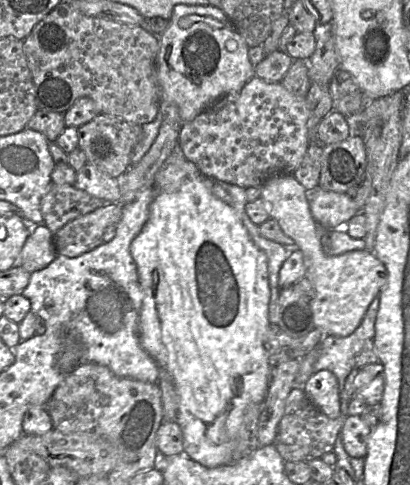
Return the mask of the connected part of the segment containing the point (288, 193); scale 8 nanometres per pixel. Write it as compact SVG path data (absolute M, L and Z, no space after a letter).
M277 174L268 178L261 186L260 199L265 203L270 219L278 223L303 254L306 277L314 289L310 307L315 328L330 336L345 337L354 332L386 283L385 266L367 250L328 256L322 249L320 226L311 215L306 190L293 174Z

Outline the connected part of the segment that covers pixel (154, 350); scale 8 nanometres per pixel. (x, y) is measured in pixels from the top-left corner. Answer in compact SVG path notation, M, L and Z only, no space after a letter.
M180 151L178 156L172 153L155 177L153 188L156 194L150 205L149 217L141 232L132 241L130 253L137 266L139 284L143 291L139 313L140 342L160 368L164 368L173 379L179 398L176 422L183 432L184 454L207 468L216 468L231 463L233 438L238 432L246 409L250 405L262 405L268 393L273 370L268 359L267 344L270 288L264 252L253 243L233 207L213 196L203 184L203 178L207 177L204 177L196 165L188 161Z

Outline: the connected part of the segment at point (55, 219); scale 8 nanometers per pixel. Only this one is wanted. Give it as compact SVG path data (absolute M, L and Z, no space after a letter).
M51 184L41 199L43 224L52 232L62 228L69 221L90 213L104 204L87 192L69 184Z

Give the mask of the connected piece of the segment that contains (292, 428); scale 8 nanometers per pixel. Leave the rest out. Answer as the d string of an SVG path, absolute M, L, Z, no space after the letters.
M294 386L285 402L285 408L278 426L277 440L281 443L306 447L310 458L320 458L331 453L341 433L346 416L329 418L321 412L308 398L302 386Z

